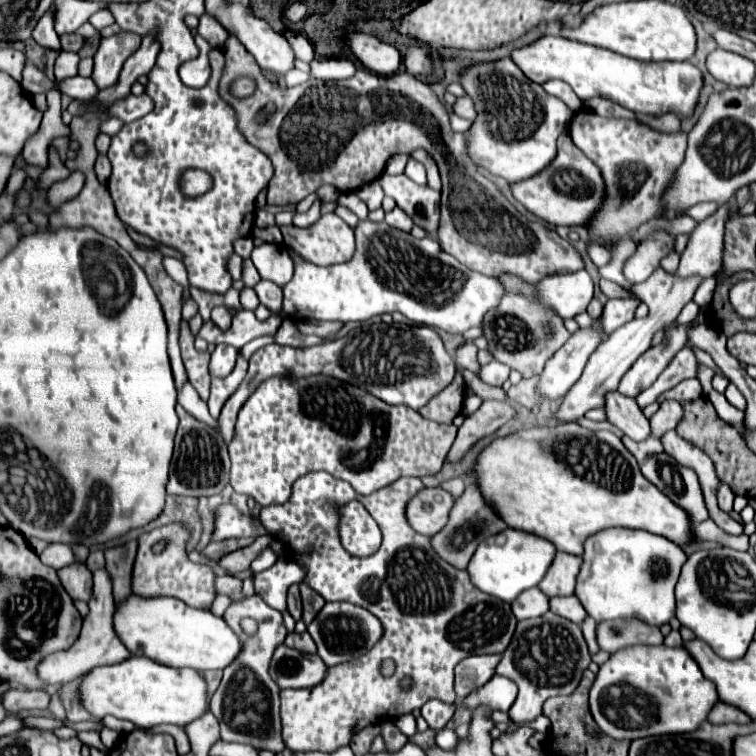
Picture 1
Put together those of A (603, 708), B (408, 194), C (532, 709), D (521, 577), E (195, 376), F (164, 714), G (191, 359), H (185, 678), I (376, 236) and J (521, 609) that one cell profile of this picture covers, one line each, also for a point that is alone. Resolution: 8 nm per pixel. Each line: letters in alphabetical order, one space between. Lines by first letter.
A
B
C
D
E G
F H
I
J

